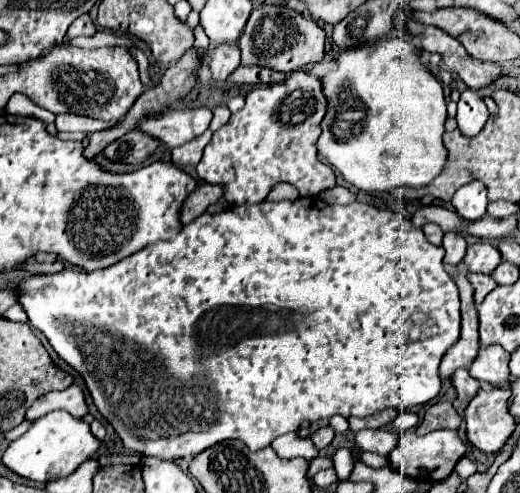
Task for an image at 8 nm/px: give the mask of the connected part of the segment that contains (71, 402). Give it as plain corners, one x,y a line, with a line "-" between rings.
73,384
61,392
49,392
49,394
37,398
37,402
27,410
27,418
37,420
53,410
67,410
75,418
81,418
89,412
87,404
85,404
83,390
77,384

